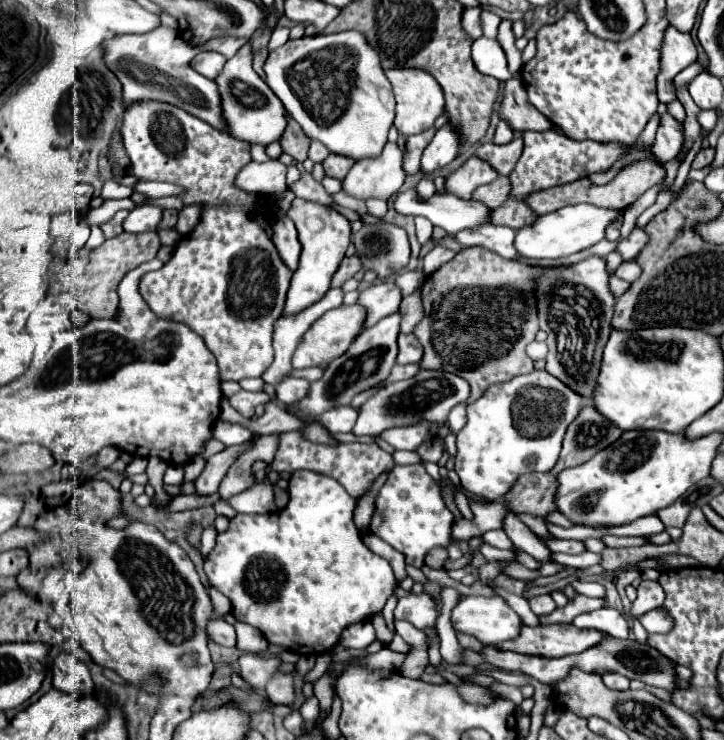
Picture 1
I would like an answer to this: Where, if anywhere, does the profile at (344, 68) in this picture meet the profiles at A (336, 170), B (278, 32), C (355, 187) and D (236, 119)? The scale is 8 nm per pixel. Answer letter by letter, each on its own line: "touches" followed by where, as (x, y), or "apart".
A: touches (344, 155)
B: touches (280, 46)
C: touches (374, 156)
D: touches (275, 94)

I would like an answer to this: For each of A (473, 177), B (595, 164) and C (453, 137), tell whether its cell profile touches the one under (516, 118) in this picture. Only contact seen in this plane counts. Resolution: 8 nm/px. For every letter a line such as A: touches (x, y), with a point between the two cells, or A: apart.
A: apart
B: touches (537, 130)
C: apart

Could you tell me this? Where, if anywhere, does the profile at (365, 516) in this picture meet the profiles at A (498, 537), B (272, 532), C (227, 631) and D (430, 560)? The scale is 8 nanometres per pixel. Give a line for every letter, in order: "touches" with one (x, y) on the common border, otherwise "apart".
A: apart
B: touches (353, 520)
C: apart
D: apart

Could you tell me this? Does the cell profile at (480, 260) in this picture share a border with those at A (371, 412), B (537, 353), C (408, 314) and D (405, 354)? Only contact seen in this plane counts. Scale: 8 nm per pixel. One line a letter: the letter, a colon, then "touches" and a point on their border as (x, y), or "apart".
A: touches (452, 373)
B: touches (526, 352)
C: touches (423, 309)
D: touches (420, 345)

